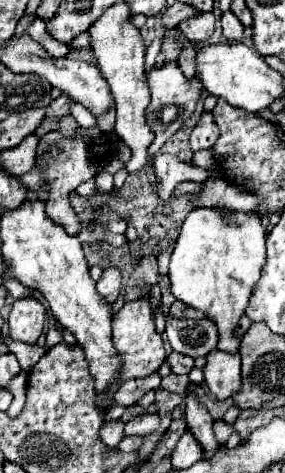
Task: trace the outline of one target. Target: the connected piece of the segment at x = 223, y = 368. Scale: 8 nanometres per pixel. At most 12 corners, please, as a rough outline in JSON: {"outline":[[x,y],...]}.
{"outline":[[211,350],[205,384],[217,398],[241,386],[241,356]]}

